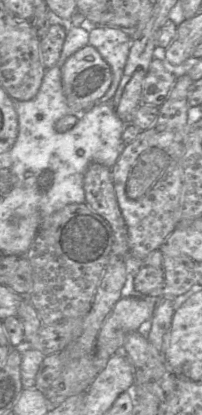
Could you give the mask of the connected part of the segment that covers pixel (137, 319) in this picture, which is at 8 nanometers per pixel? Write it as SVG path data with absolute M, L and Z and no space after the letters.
M158 297L120 298L105 318L96 339L94 355L109 359L123 346L125 336L152 318Z

